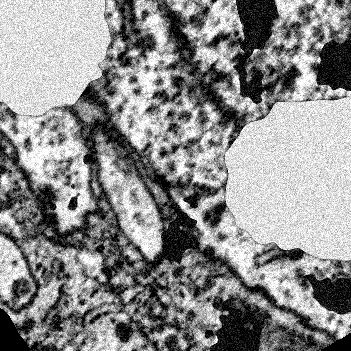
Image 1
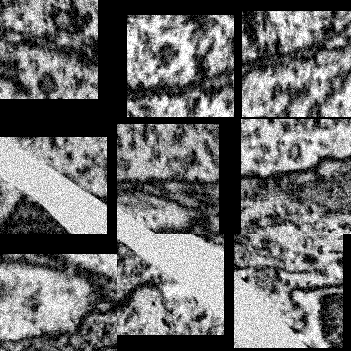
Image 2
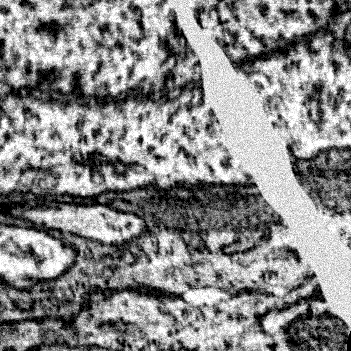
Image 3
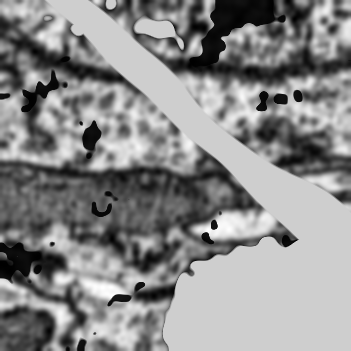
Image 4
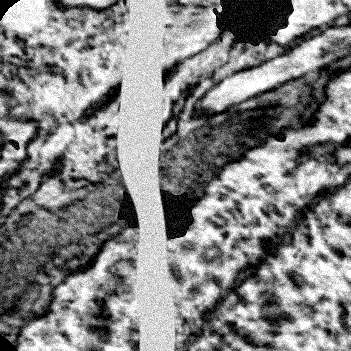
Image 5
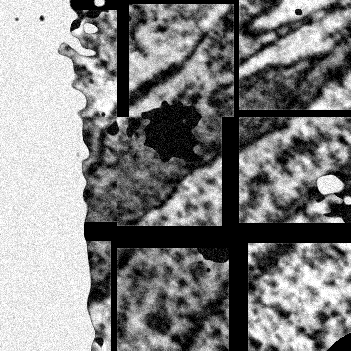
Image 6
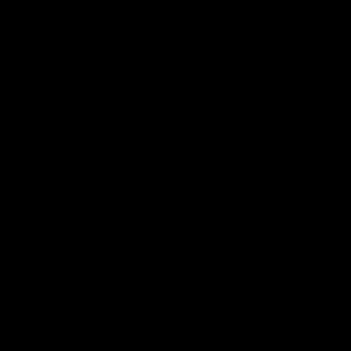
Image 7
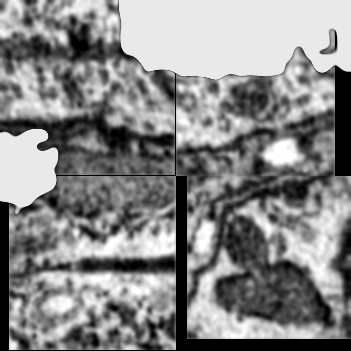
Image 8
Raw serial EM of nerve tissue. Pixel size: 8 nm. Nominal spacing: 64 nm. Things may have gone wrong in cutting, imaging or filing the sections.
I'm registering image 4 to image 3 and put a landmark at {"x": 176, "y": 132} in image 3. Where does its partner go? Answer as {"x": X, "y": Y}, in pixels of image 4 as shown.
{"x": 141, "y": 131}

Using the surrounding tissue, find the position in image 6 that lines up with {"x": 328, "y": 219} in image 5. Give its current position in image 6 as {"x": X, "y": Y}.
{"x": 313, "y": 211}

